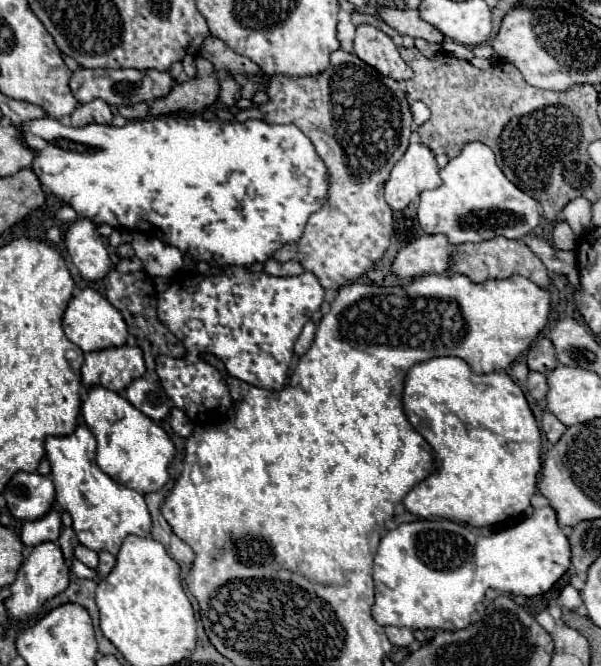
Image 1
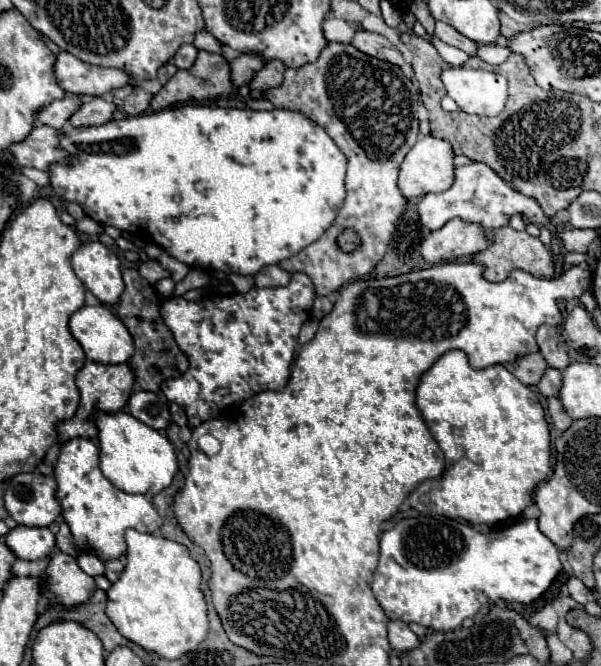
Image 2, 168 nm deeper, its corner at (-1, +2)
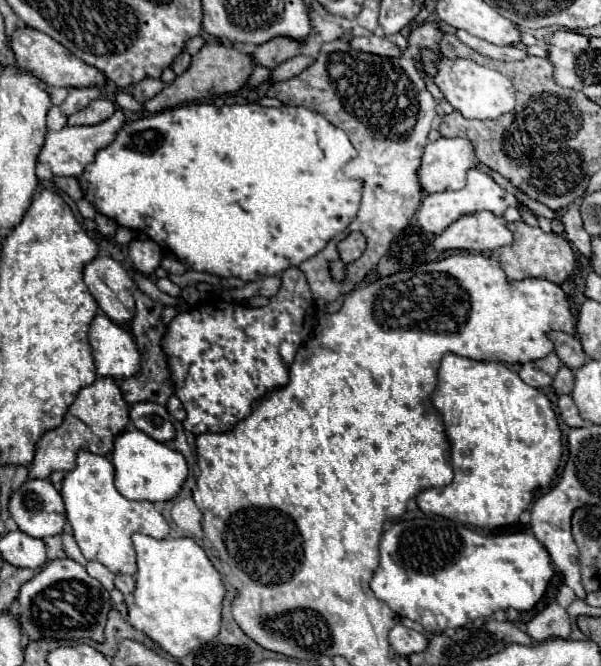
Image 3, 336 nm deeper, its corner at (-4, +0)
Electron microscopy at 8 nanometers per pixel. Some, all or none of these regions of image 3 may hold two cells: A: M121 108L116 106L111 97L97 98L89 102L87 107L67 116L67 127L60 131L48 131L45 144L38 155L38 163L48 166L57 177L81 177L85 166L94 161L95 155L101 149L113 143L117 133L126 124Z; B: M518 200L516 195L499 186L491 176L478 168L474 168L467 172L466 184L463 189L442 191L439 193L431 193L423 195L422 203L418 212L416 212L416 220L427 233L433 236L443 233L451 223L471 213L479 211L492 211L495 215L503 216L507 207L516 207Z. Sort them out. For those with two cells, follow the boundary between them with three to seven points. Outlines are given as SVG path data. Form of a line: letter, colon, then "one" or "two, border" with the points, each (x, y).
A: two, border (117, 107), (102, 122), (68, 126)
B: one

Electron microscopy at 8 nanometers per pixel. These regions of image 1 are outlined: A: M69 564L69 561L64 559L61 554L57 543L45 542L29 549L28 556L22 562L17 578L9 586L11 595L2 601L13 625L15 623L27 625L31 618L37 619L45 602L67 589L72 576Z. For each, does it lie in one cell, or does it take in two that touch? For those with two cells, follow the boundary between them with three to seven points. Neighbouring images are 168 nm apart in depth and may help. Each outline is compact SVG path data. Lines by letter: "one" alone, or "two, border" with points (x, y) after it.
A: one

